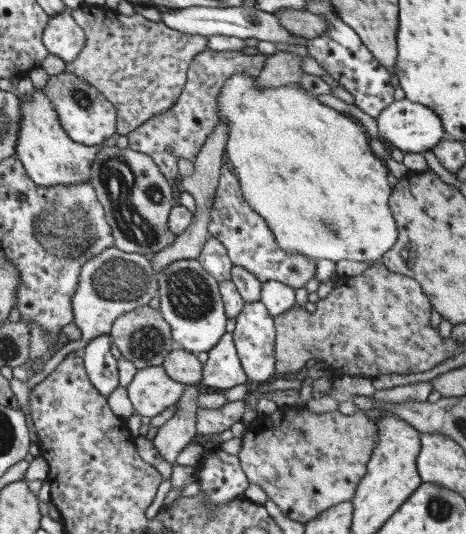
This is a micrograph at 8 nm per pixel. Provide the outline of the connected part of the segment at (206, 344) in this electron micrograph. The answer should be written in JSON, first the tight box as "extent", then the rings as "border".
{"extent":[157,259,227,354],"border":[[[182,259],[167,265],[158,273],[157,280],[159,283],[158,298],[160,299],[159,313],[171,328],[171,336],[176,345],[193,354],[198,354],[200,351],[210,351],[226,333],[227,323],[226,311],[224,311],[224,304],[219,292],[219,283],[216,278],[208,275],[202,264],[197,260]]]}

